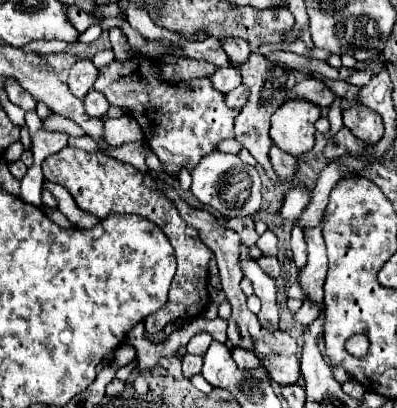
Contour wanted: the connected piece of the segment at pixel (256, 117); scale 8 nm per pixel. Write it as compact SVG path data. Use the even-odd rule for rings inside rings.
M251 54L249 60L245 64L233 64L229 60L231 66L235 66L241 76L243 76L243 84L251 90L251 98L249 102L243 106L241 114L237 116L235 120L235 138L243 144L245 150L251 152L251 156L257 160L259 166L263 166L263 170L267 172L267 176L279 184L277 180L277 174L273 172L271 164L269 164L269 148L271 148L271 138L269 138L269 118L273 116L273 112L283 104L285 96L287 96L287 90L291 90L295 86L295 74L289 66L285 64L271 64L271 62L265 62L263 56L259 54Z

